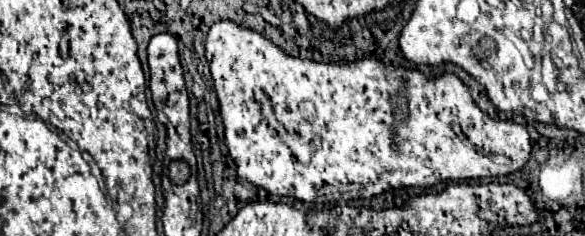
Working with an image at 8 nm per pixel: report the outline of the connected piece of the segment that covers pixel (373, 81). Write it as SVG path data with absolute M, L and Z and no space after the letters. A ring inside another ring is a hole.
M221 20L217 24L211 26L207 40L205 40L205 56L211 68L211 76L213 76L213 84L215 84L215 94L219 100L219 108L221 108L221 122L225 126L225 146L229 150L229 156L233 158L235 166L237 166L237 176L253 186L265 188L269 194L275 196L287 196L287 198L295 198L301 202L321 202L337 203L339 201L348 202L355 198L365 200L365 198L375 198L381 196L385 192L397 192L401 188L431 188L439 182L449 182L449 180L469 180L469 178L499 178L499 176L507 176L511 172L521 170L527 160L531 157L532 143L525 126L515 124L515 122L501 122L501 120L493 120L487 114L483 114L477 104L471 100L469 88L453 74L441 74L437 80L429 80L425 78L419 70L405 70L405 68L391 68L385 66L379 60L361 60L355 64L321 64L321 62L311 62L311 60L301 60L301 58L291 58L287 56L281 48L277 48L273 42L269 42L265 36L245 28L245 26L237 26L229 20ZM261 90L273 106L273 114L277 118L277 122L285 128L285 132L293 134L295 138L299 138L299 142L311 146L311 158L307 164L299 164L299 160L295 156L291 156L287 144L283 142L283 138L279 136L277 130L273 130L265 118L259 112L259 106L253 98L253 92ZM305 104L311 104L311 110L305 108Z

